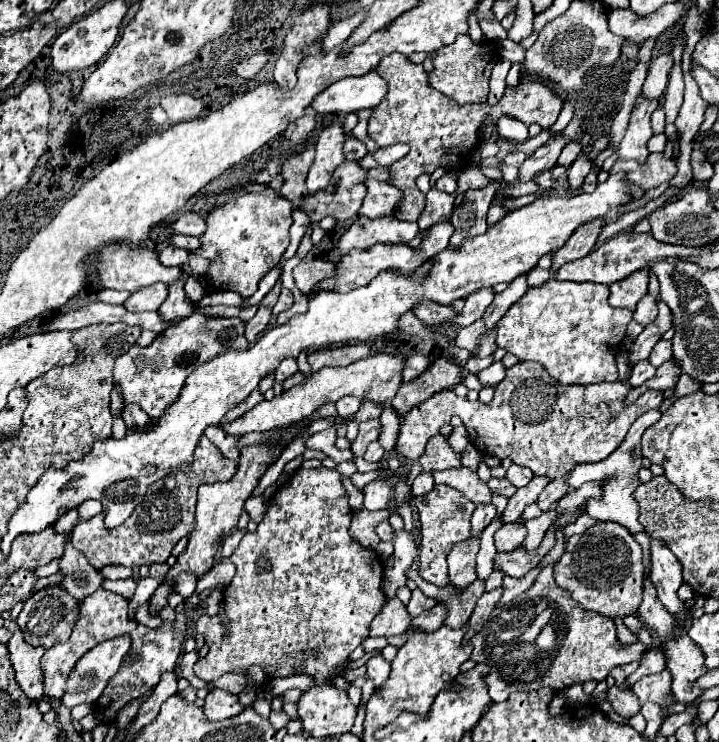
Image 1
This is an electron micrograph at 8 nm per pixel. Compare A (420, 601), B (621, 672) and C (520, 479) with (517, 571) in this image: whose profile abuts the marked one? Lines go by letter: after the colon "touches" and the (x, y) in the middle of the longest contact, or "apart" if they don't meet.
A: apart
B: apart
C: apart

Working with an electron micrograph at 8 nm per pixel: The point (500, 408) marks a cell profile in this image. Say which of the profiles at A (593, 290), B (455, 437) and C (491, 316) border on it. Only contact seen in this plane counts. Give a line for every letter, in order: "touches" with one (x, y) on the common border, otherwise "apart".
A: touches (563, 383)
B: touches (467, 432)
C: apart

